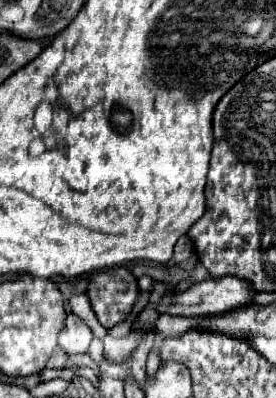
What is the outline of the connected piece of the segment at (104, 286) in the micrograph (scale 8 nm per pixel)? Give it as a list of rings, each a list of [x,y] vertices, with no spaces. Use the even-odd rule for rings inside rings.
[[[127,267],[102,270],[89,277],[87,297],[105,329],[123,323],[139,299],[137,277]]]

